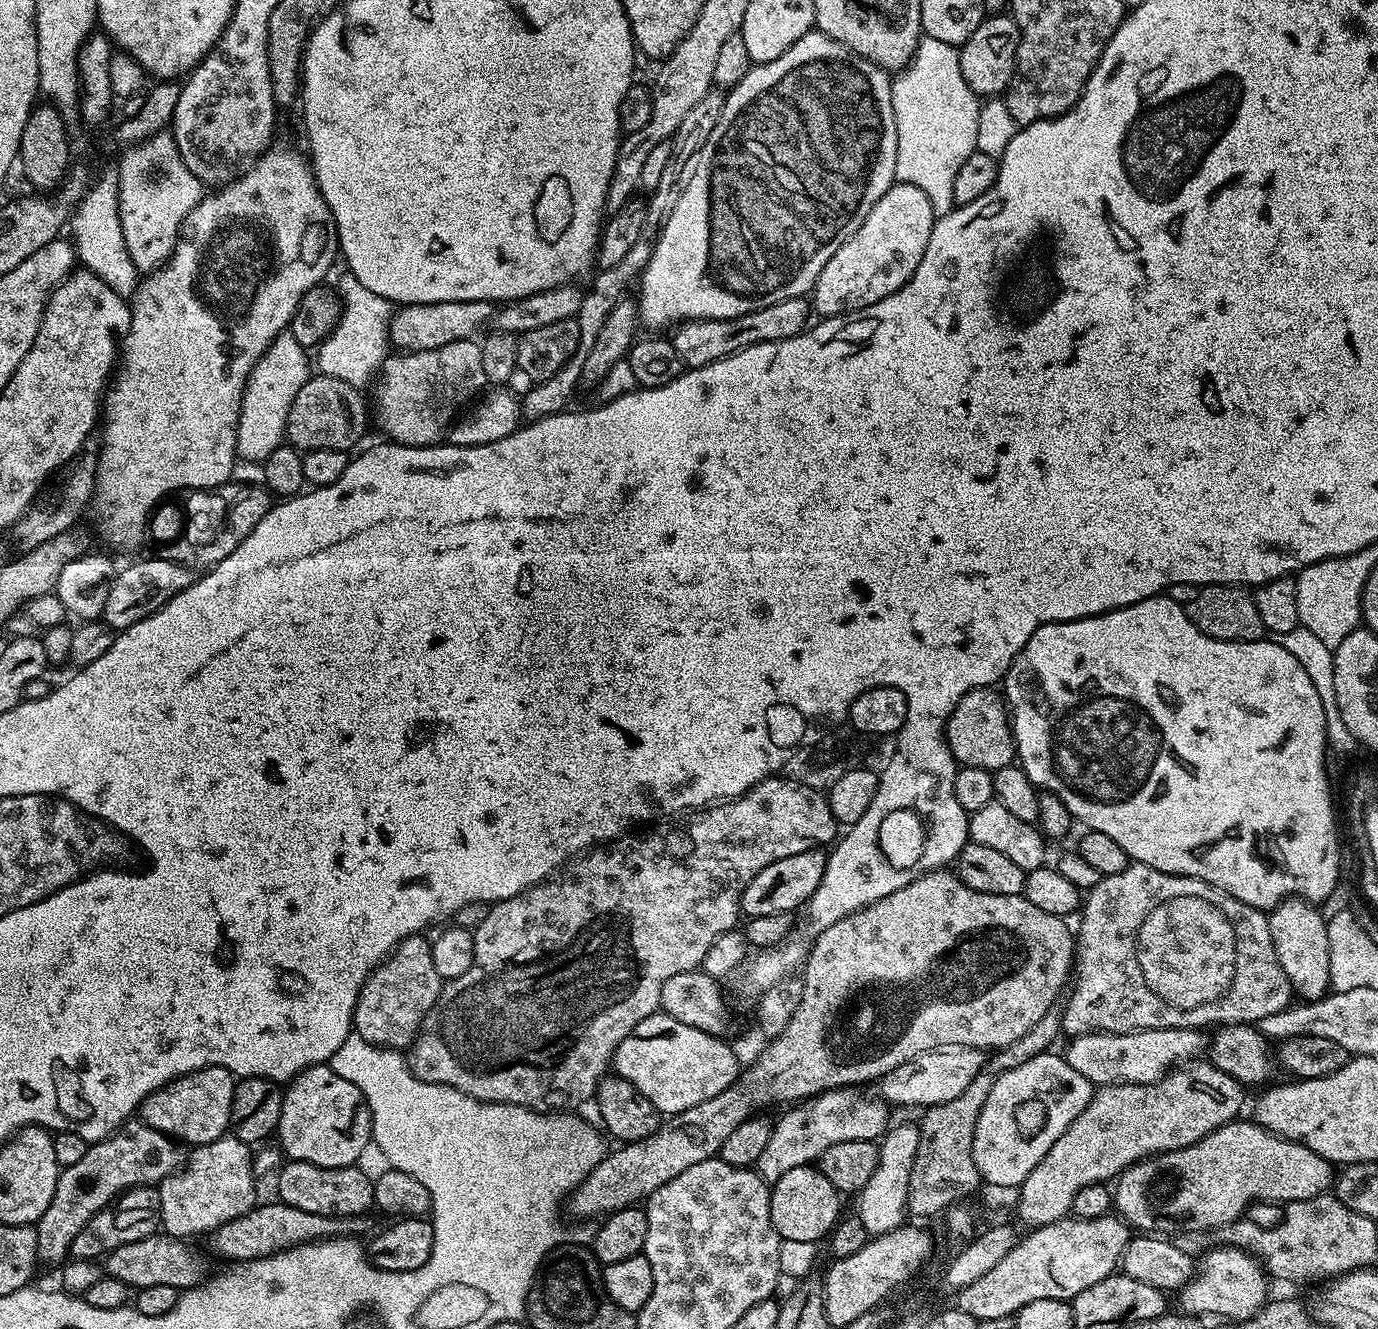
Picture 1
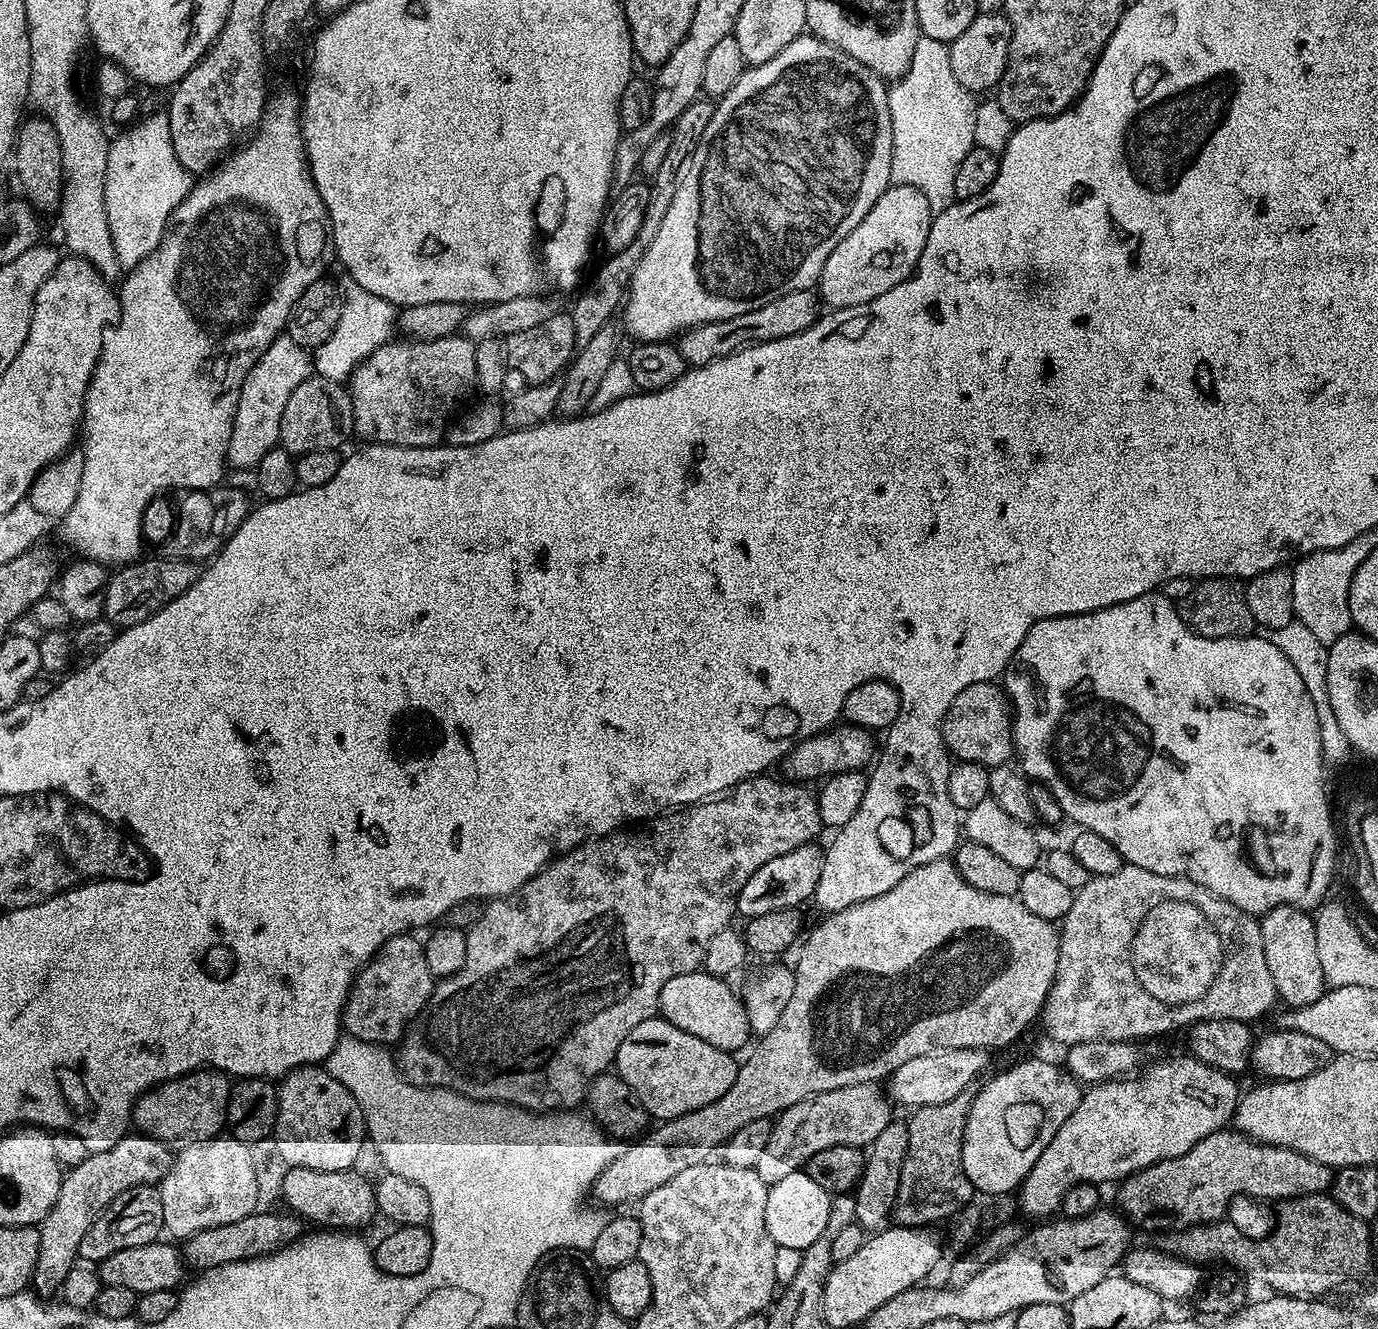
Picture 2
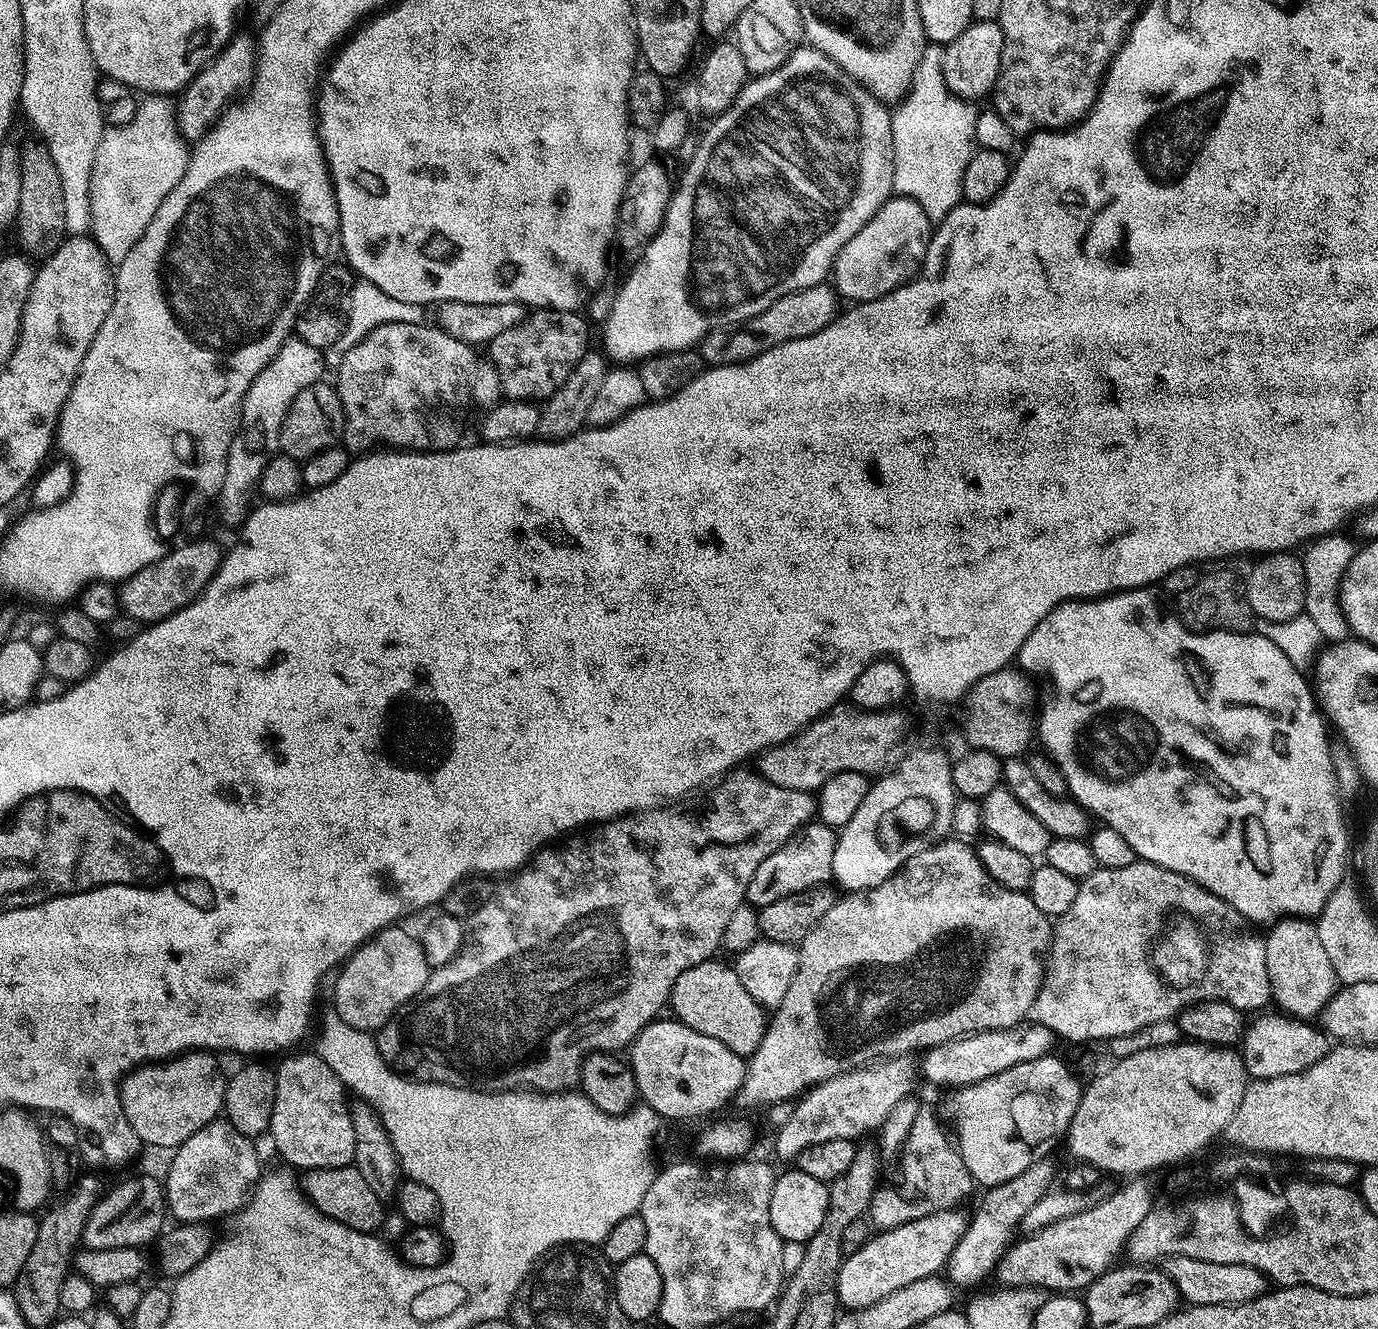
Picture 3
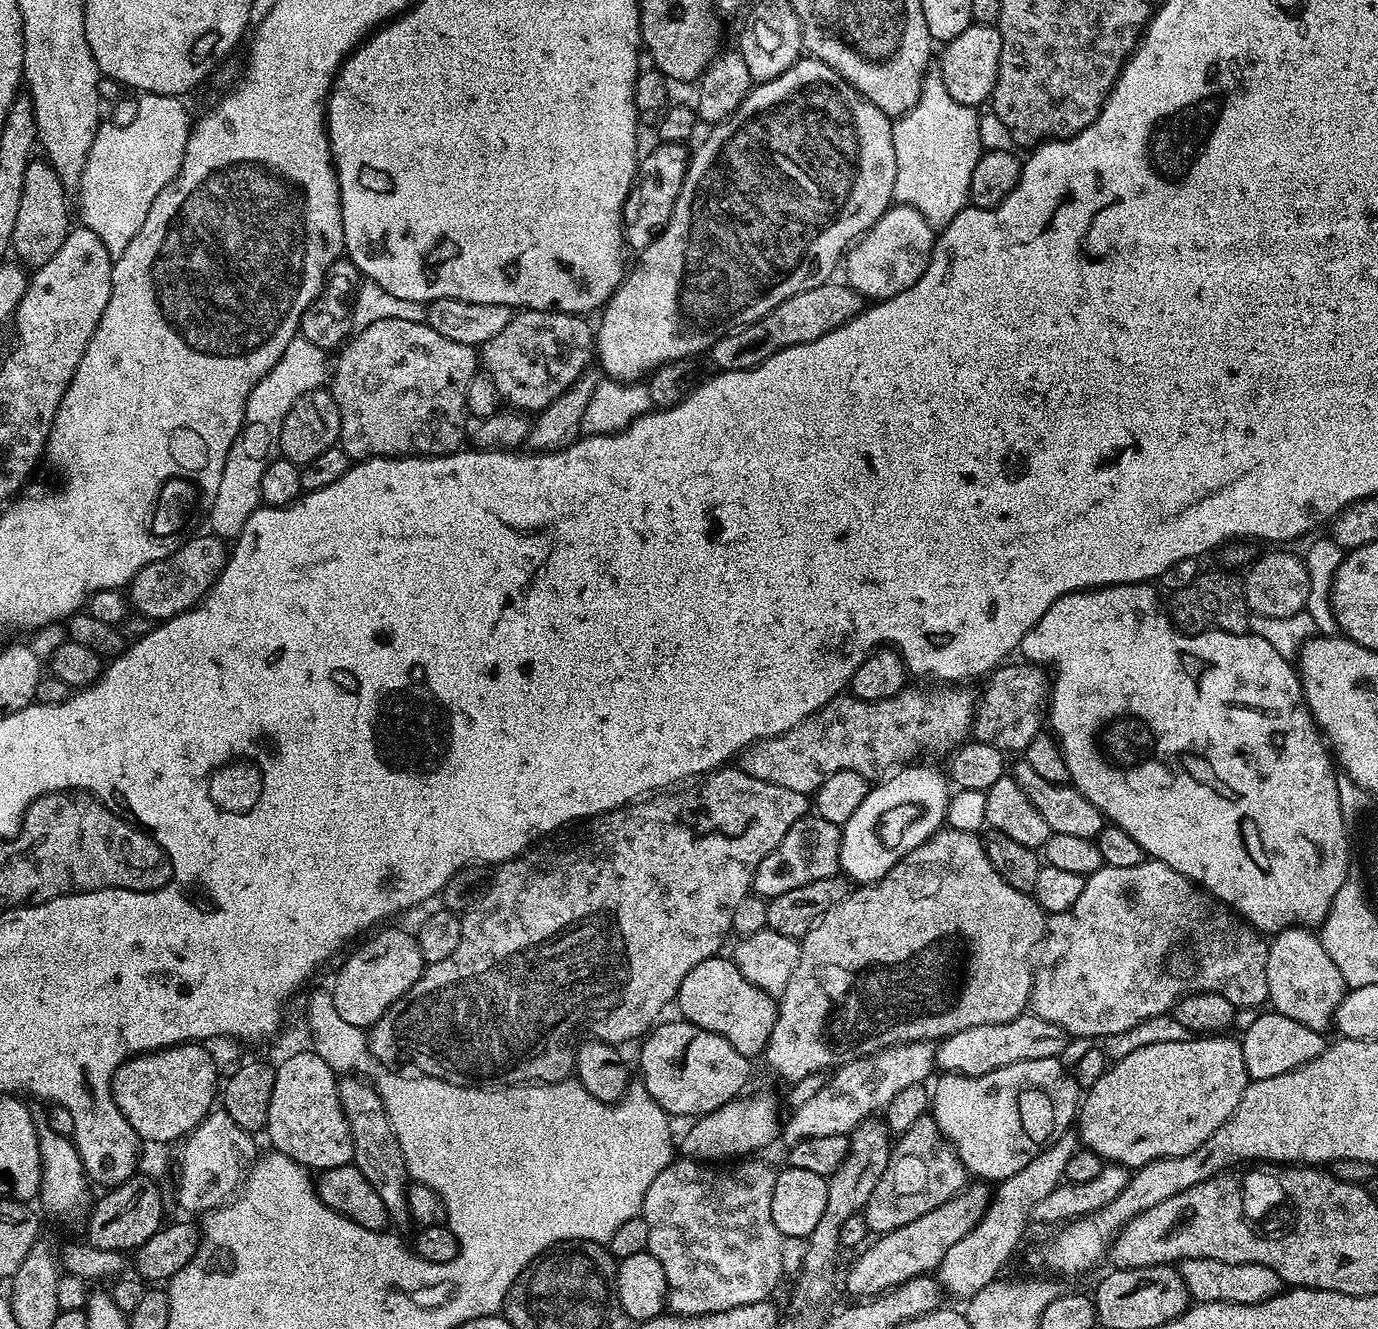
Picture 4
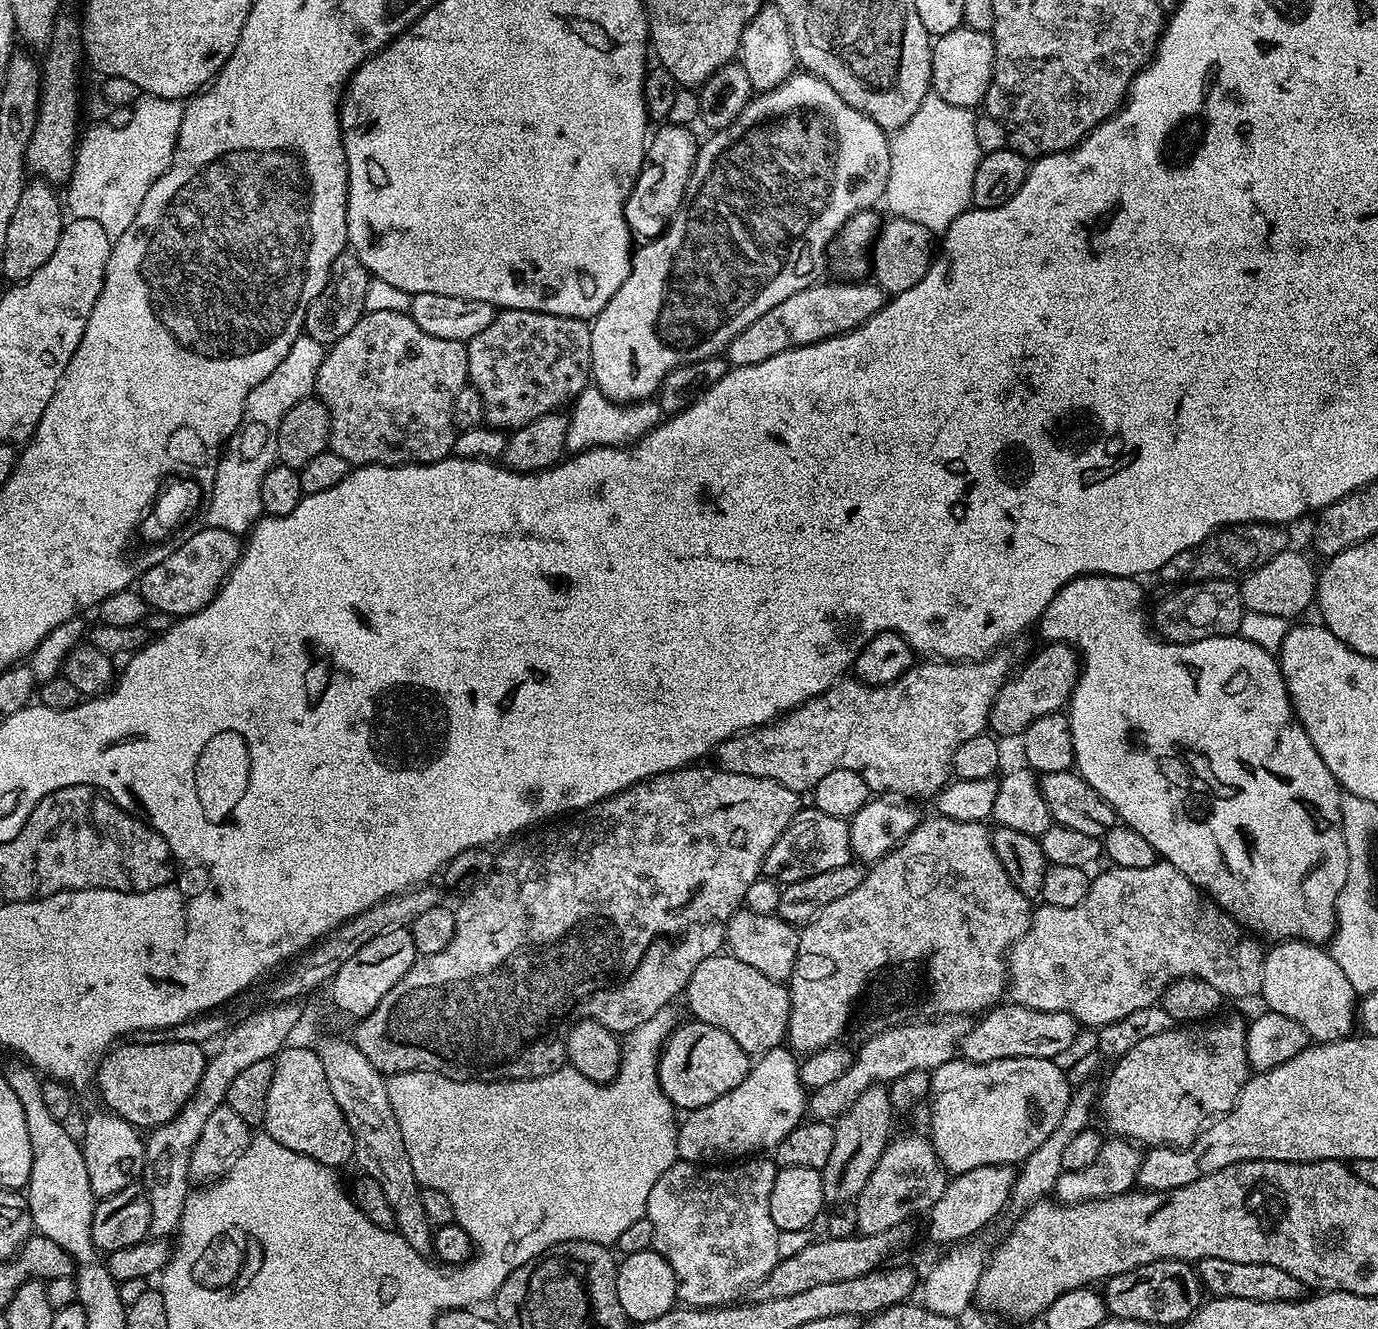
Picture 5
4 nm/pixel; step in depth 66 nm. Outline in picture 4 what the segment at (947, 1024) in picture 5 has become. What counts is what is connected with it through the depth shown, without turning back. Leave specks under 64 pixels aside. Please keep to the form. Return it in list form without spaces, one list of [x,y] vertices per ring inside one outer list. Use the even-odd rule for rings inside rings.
[[[915,1040],[909,1044],[895,1044],[893,1048],[883,1048],[881,1052],[875,1052],[849,1064],[843,1064],[825,1079],[824,1085],[811,1098],[810,1102],[805,1102],[802,1106],[795,1108],[789,1120],[787,1117],[782,1128],[782,1140],[785,1140],[785,1145],[791,1146],[806,1138],[822,1138],[825,1134],[838,1134],[839,1136],[851,1134],[863,1120],[875,1117],[877,1113],[887,1108],[890,1100],[894,1098],[894,1094],[906,1090],[906,1086],[924,1084],[927,1081],[928,1071],[933,1071],[935,1068],[936,1044],[927,1040]]]

